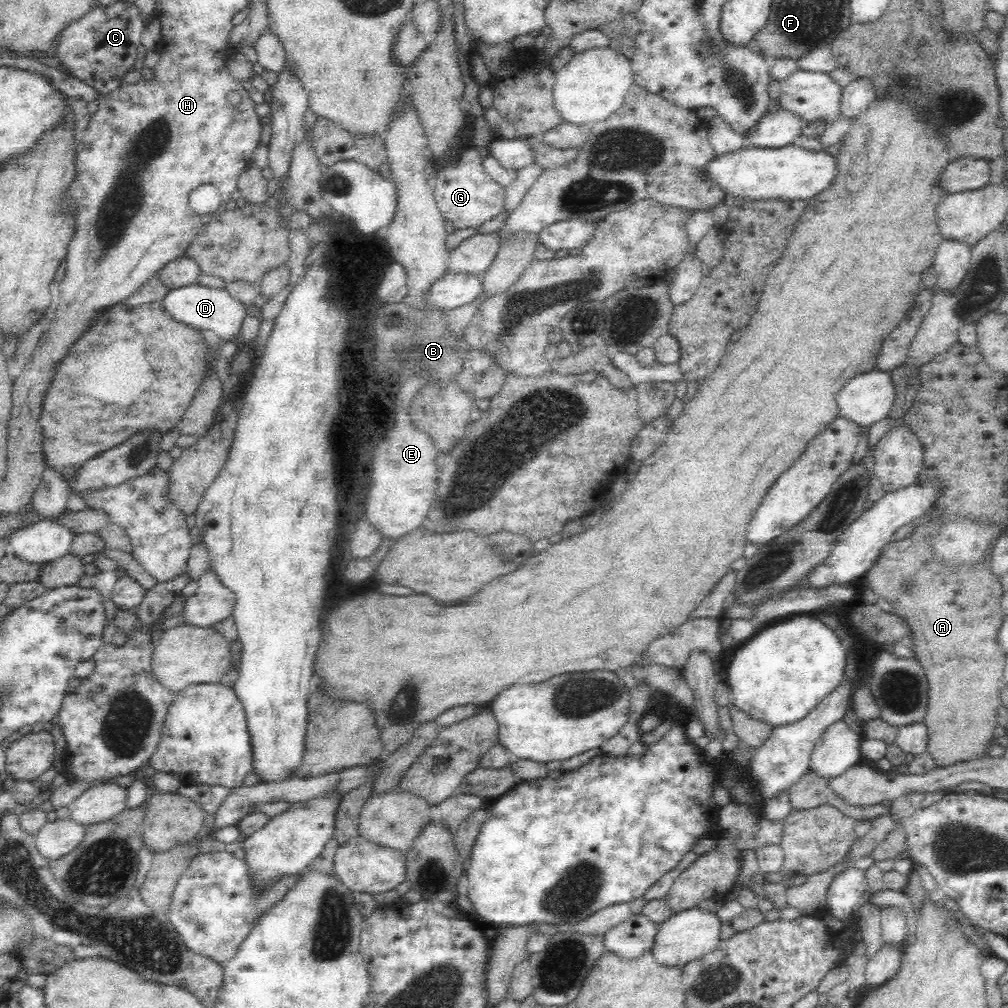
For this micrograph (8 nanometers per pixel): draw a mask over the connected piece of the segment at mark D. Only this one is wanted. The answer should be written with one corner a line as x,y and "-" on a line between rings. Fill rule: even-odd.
194,283
182,288
169,290
162,302
163,309
174,320
187,324
198,330
210,330
224,342
236,338
242,330
242,322
246,318
245,304
232,297
226,290
217,287
206,287

